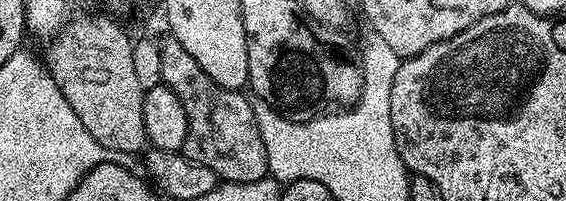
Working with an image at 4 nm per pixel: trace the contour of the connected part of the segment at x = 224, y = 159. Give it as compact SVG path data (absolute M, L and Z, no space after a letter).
M165 36L165 39L157 42L157 47L163 72L161 81L167 88L171 88L171 92L175 92L179 104L183 104L185 113L183 153L193 162L211 168L211 172L215 172L221 182L258 182L260 178L266 177L269 174L267 152L263 148L263 136L259 136L259 124L255 124L255 112L251 108L249 98L241 90L228 90L215 84L215 80L211 80L211 76L207 76L207 72L203 72L203 68L195 64L194 58L187 53L187 48L183 48L183 44L179 44L179 40Z

